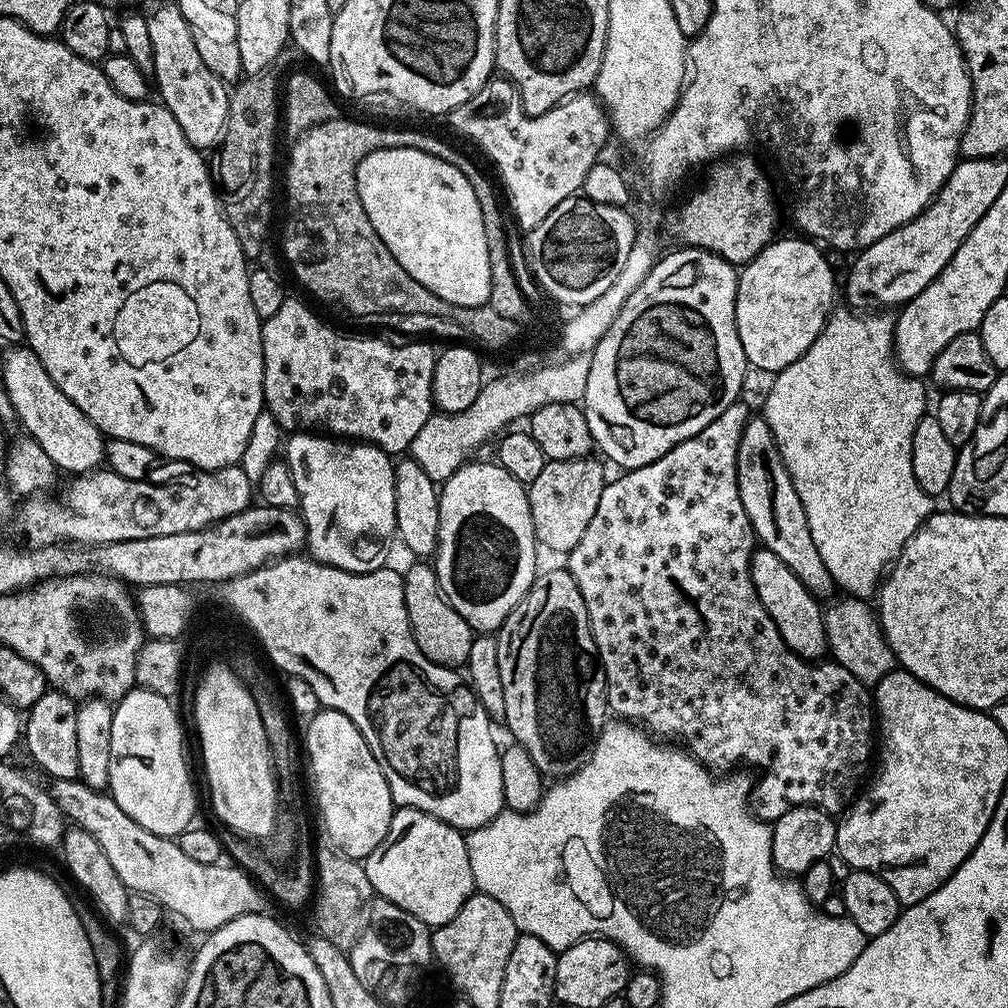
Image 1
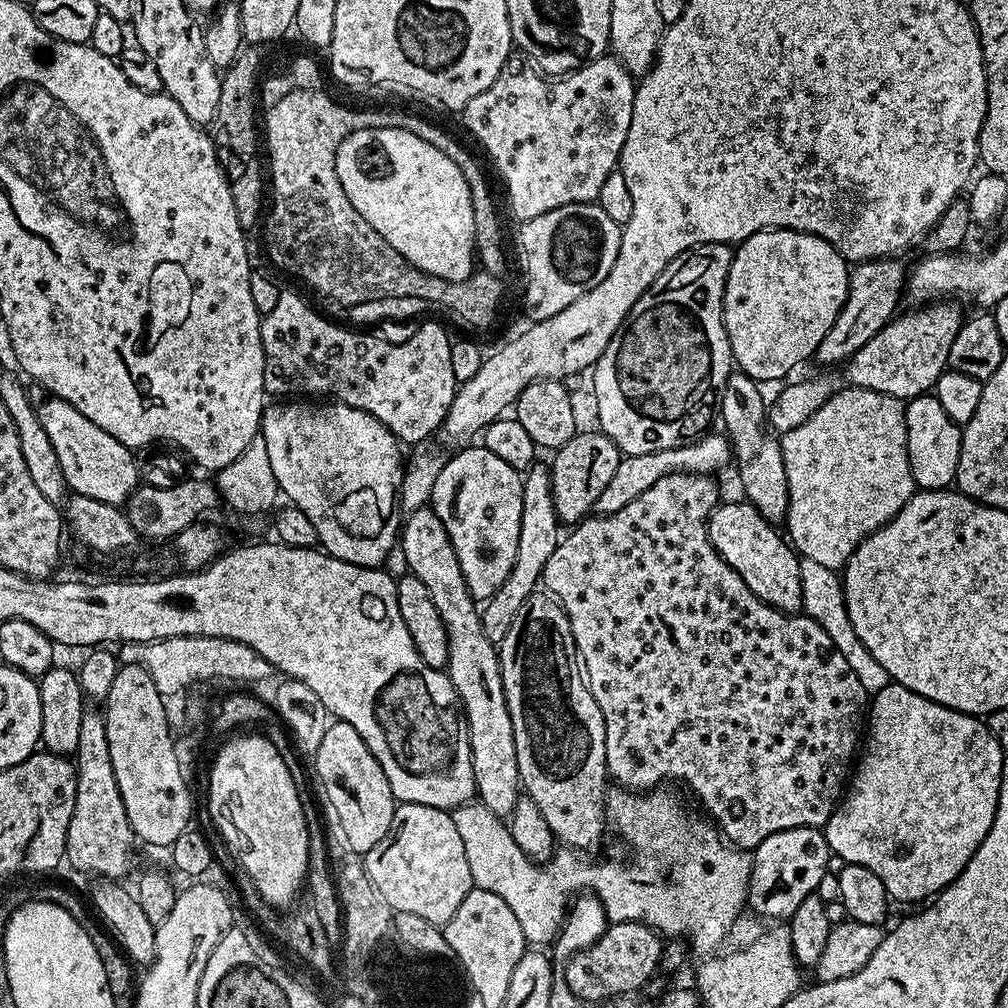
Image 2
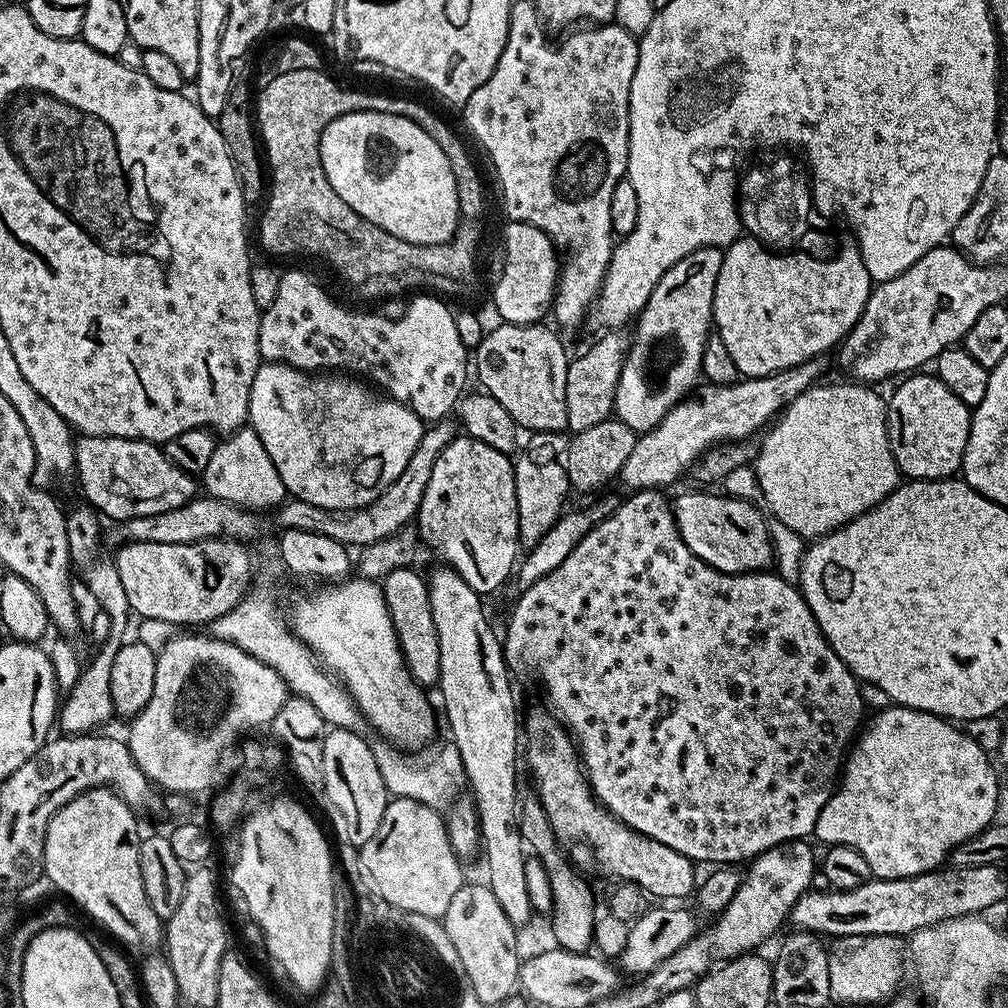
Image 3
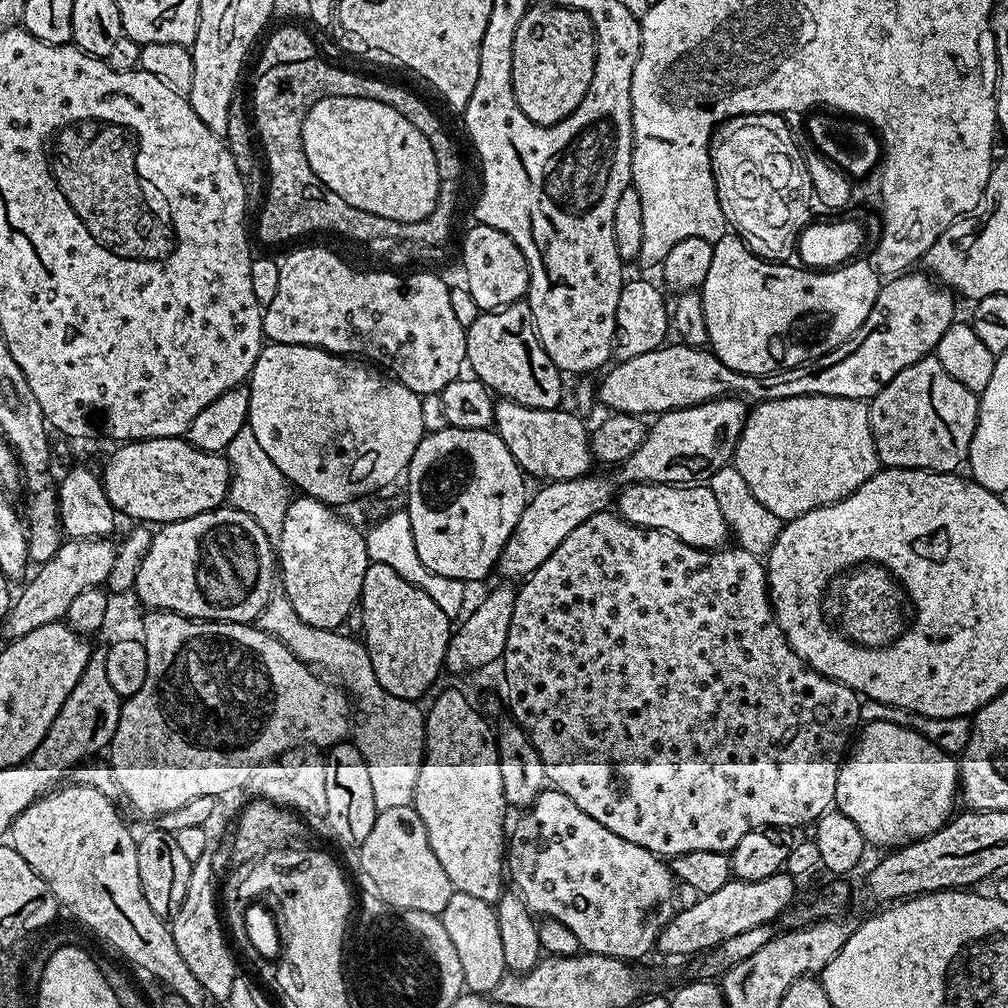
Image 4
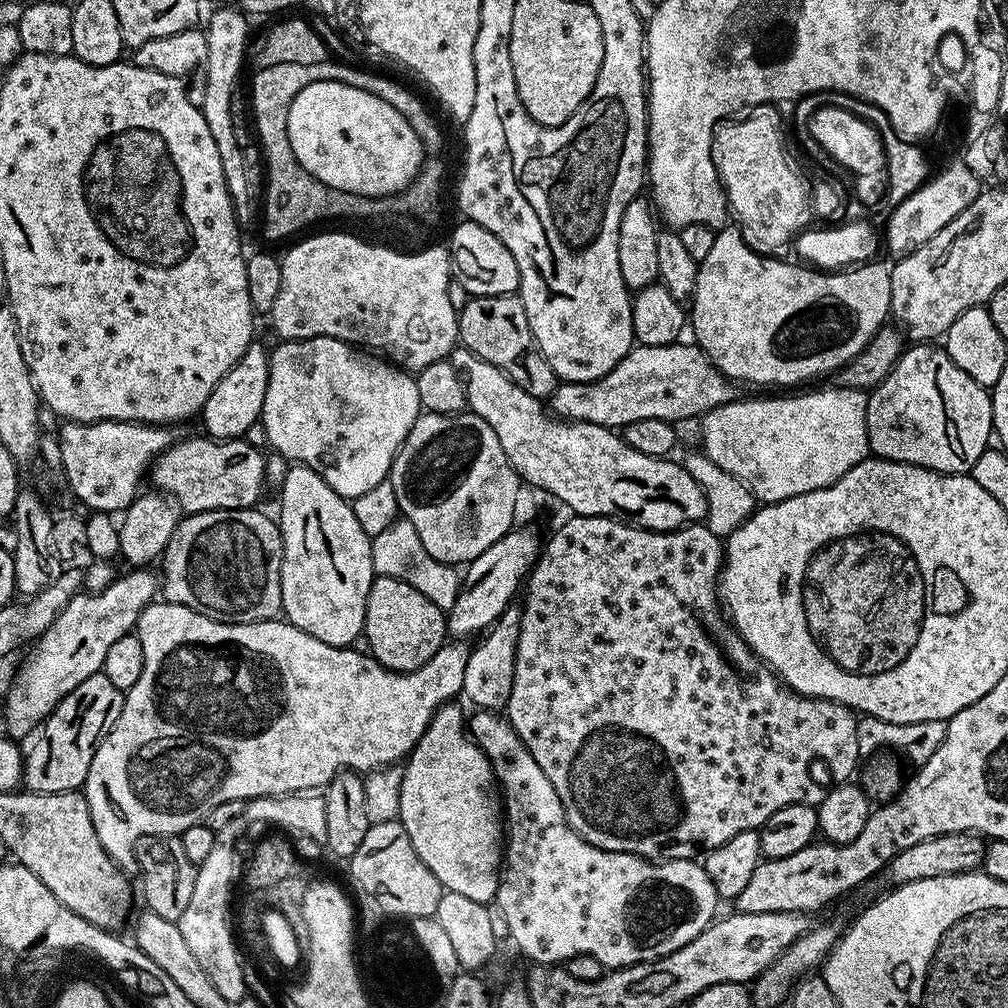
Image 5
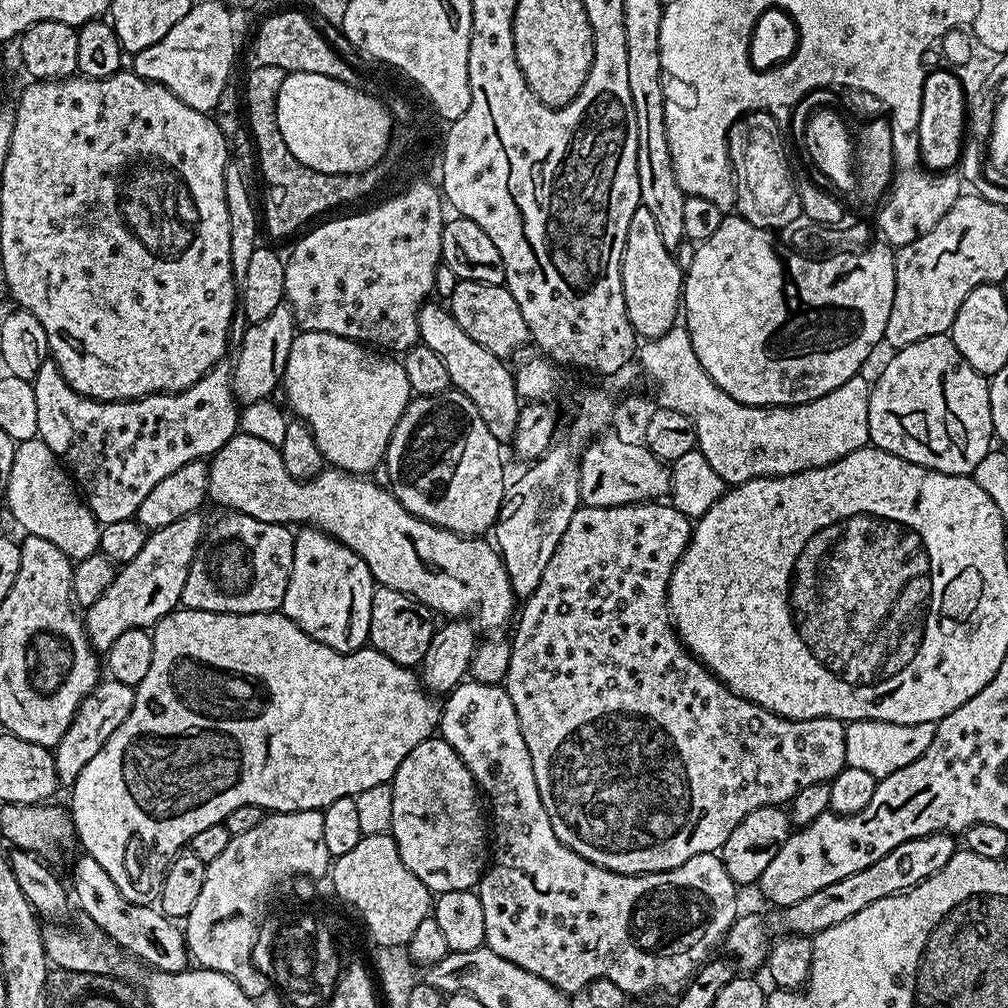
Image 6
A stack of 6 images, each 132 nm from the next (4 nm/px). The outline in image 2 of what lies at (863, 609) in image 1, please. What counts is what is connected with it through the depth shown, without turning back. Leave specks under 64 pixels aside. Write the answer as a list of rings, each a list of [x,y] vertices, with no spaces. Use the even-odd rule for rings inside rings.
[[[801,559],[800,574],[802,576],[802,602],[804,603],[803,615],[818,622],[818,626],[822,626],[826,634],[830,634],[834,646],[840,651],[842,658],[850,662],[850,670],[854,670],[858,682],[862,682],[862,686],[869,694],[885,688],[890,682],[886,670],[880,665],[878,658],[874,658],[874,654],[870,654],[870,650],[862,646],[858,634],[854,634],[854,626],[850,626],[850,618],[844,605],[841,577],[833,569],[821,566],[819,562],[805,559]]]

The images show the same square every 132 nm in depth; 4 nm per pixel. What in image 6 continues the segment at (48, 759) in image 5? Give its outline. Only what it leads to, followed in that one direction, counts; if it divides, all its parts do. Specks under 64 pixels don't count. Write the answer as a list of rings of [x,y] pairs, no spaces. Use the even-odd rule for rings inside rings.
[[[104,678],[97,683],[97,686],[89,696],[80,704],[76,711],[76,717],[70,722],[66,734],[56,743],[54,755],[56,758],[56,778],[61,785],[71,786],[76,783],[78,774],[106,746],[110,734],[122,726],[122,722],[130,714],[136,697],[135,687],[131,684],[123,684],[111,678]]]

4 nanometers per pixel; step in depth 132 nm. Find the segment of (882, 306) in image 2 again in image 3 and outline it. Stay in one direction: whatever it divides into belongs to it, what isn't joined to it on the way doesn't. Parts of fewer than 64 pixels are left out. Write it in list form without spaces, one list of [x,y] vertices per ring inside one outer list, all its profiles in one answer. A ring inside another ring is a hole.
[[[816,356],[797,368],[787,368],[769,376],[740,378],[723,386],[708,382],[705,388],[697,387],[691,395],[675,404],[656,428],[637,435],[634,450],[630,450],[630,458],[626,458],[620,471],[619,483],[624,483],[628,490],[659,489],[664,486],[660,484],[674,483],[704,453],[717,445],[755,437],[755,432],[760,427],[763,429],[777,414],[783,413],[794,398],[825,379],[826,361],[824,356]]]

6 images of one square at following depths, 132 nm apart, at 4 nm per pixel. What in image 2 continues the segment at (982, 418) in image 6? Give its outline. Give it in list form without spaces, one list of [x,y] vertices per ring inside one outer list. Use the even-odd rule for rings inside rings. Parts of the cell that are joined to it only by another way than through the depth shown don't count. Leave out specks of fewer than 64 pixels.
[[[934,394],[915,396],[907,401],[906,414],[906,450],[910,458],[910,474],[917,489],[944,490],[956,479],[958,458],[960,457],[961,425],[955,424],[942,410],[942,402]]]

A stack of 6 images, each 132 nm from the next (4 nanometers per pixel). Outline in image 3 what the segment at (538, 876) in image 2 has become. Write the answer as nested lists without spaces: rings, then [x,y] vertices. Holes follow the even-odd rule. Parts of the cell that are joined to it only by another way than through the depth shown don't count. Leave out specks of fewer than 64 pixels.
[[[383,738],[373,739],[371,745],[374,758],[378,762],[378,770],[382,774],[382,782],[393,797],[414,798],[432,808],[444,810],[461,795],[460,783],[462,786],[466,777],[455,747],[448,746],[445,752],[439,752],[436,746],[430,746],[422,751],[405,754]]]

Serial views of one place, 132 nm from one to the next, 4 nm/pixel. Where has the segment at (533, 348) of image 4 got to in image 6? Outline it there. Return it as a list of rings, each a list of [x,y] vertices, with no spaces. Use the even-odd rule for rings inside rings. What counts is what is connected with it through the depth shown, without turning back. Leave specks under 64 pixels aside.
[[[458,280],[452,297],[446,300],[446,307],[452,316],[478,342],[478,346],[486,346],[490,354],[499,360],[511,361],[515,352],[529,347],[530,337],[526,318],[522,318],[522,310],[518,310],[518,302],[514,302],[514,294],[504,284],[487,284],[486,282],[470,282]]]

